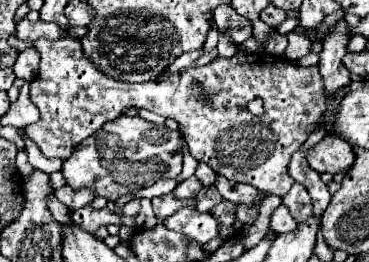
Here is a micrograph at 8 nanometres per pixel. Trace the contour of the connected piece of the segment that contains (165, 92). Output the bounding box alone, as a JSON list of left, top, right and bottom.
[26,37,326,197]

